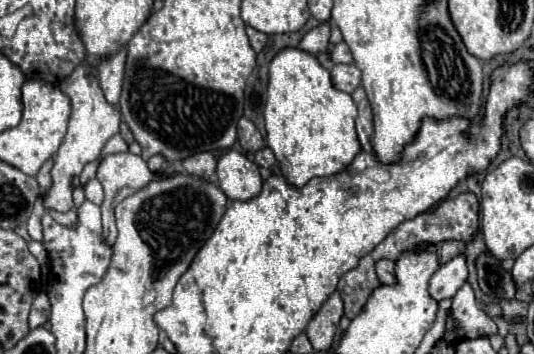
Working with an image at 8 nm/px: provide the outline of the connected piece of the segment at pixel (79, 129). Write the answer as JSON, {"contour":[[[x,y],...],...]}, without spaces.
{"contour":[[[89,63],[79,65],[63,83],[61,91],[71,99],[71,119],[67,127],[67,135],[53,157],[53,169],[51,169],[51,187],[45,191],[43,205],[45,209],[55,209],[55,211],[69,211],[73,207],[73,177],[77,177],[83,167],[89,161],[99,159],[103,145],[119,133],[119,123],[121,123],[121,113],[115,105],[109,105],[105,101],[105,95],[99,87],[99,81],[91,69]]]}

